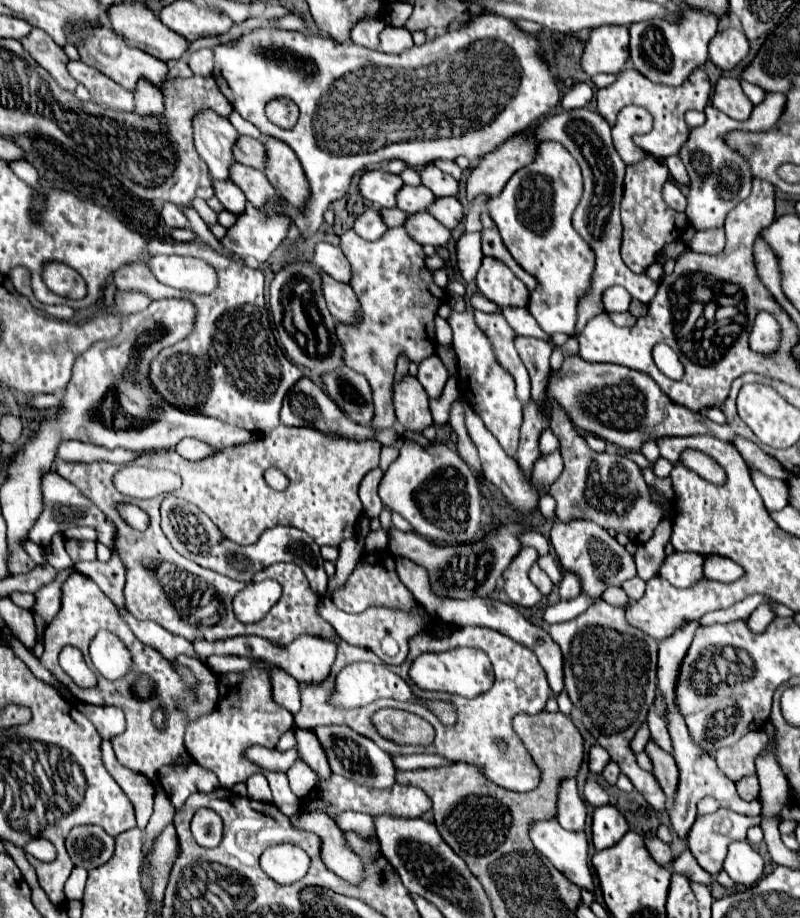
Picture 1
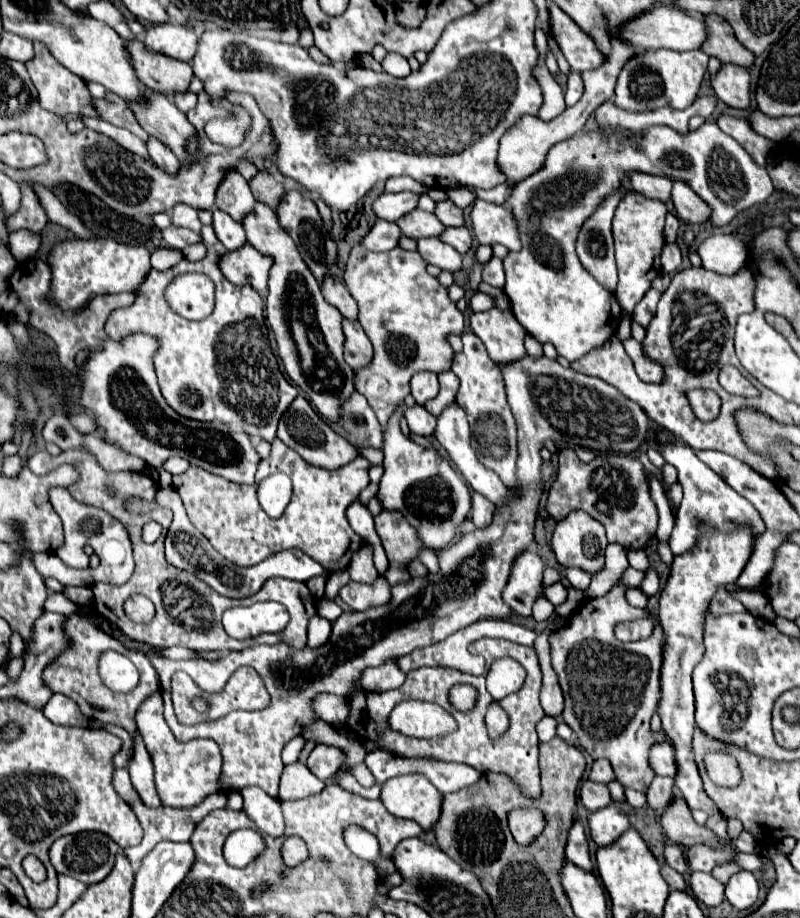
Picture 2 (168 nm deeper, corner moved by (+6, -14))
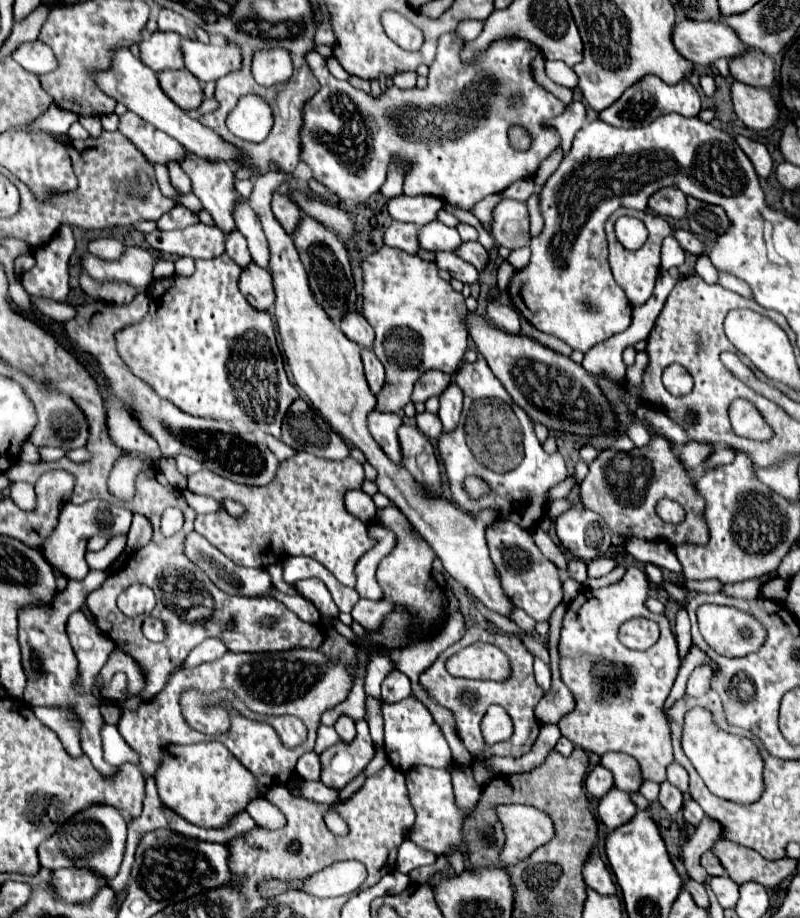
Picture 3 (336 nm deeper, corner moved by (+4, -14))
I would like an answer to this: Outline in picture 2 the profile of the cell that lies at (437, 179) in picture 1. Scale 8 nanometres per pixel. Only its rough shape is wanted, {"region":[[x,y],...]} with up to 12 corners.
{"region":[[452,200],[436,202],[444,226],[464,226],[462,208]]}

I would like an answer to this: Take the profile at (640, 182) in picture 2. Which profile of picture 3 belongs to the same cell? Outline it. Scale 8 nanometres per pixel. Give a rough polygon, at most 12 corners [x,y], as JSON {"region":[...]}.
{"region":[[662,188],[648,208],[662,218],[682,220],[686,196],[678,188]]}

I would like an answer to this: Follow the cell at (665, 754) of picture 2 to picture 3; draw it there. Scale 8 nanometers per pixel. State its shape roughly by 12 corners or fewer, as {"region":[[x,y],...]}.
{"region":[[678,762],[668,766],[668,782],[688,792],[688,772]]}

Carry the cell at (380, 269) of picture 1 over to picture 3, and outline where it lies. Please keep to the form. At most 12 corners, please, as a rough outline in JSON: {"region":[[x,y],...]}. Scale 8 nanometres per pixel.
{"region":[[384,246],[362,262],[362,316],[386,368],[376,410],[422,372],[454,374],[464,296]]}

